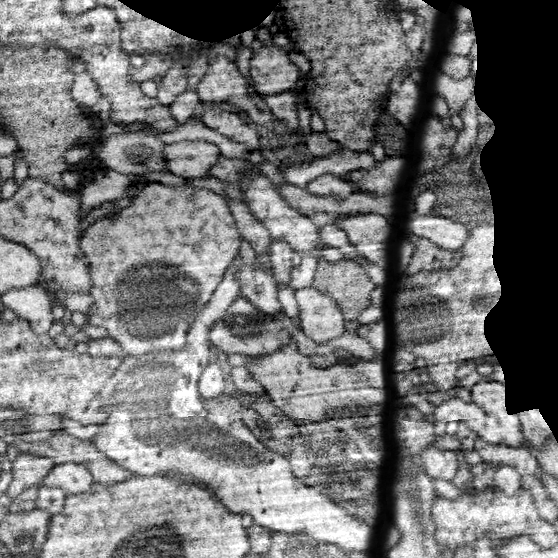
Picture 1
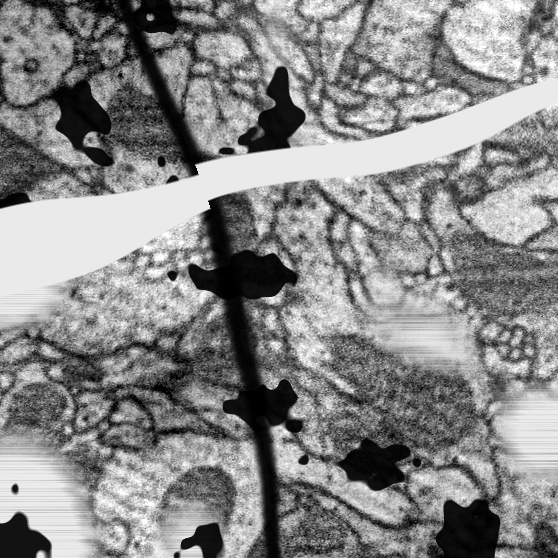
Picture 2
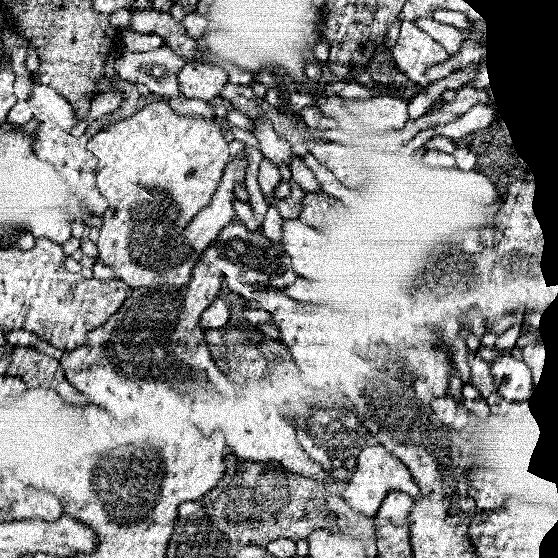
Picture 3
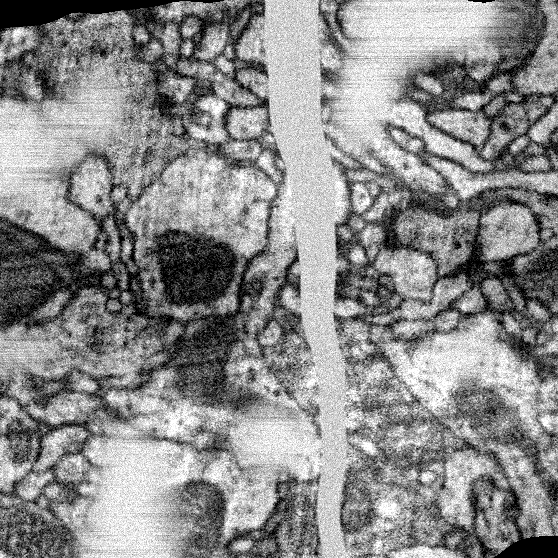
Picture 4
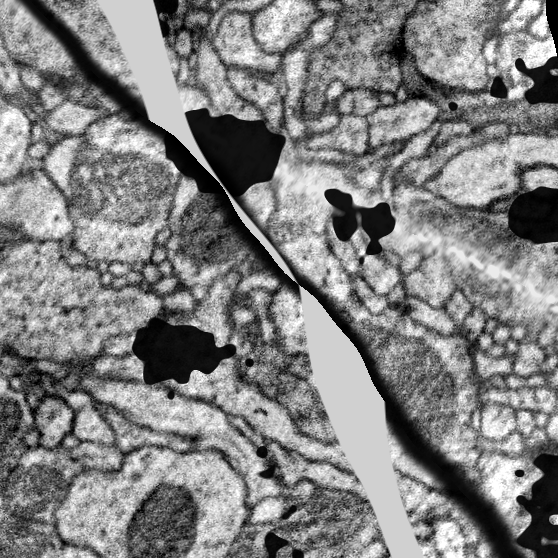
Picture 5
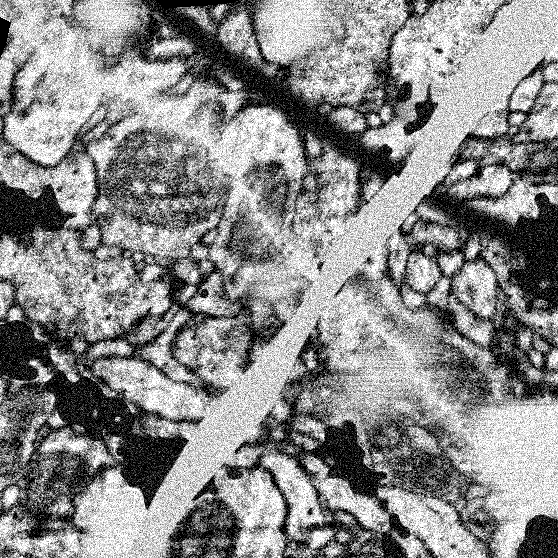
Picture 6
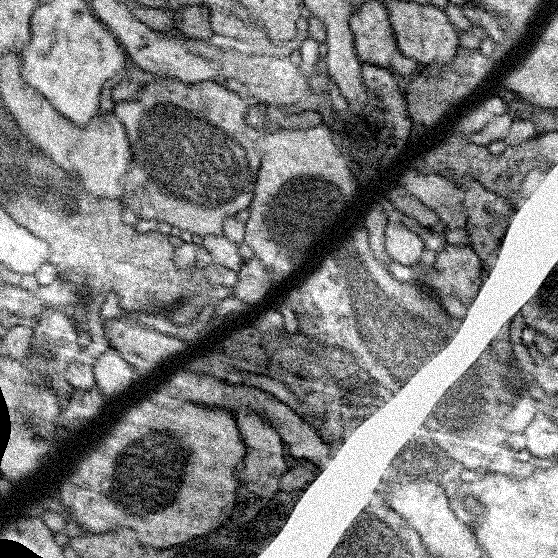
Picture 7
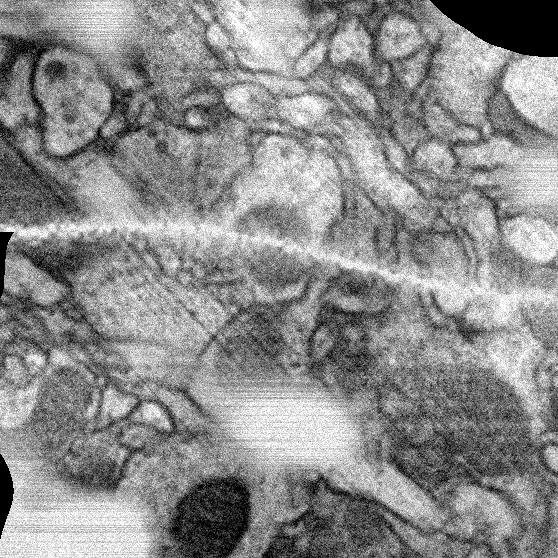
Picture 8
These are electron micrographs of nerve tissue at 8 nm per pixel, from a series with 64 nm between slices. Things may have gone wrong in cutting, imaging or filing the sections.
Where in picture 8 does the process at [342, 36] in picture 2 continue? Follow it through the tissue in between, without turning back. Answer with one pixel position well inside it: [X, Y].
[415, 68]

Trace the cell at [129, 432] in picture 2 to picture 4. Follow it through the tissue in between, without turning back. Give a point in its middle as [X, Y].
[73, 469]

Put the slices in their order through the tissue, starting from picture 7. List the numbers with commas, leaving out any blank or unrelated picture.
7, 6, 5, 2, 8, 1, 3, 4

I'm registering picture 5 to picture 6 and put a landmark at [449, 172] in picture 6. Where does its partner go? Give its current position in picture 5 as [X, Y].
[439, 130]

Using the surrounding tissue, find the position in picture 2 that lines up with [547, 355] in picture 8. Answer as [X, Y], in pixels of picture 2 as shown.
[492, 328]

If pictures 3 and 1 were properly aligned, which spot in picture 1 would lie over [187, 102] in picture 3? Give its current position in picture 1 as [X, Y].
[184, 181]

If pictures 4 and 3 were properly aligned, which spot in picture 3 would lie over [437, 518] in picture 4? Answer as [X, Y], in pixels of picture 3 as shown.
[341, 506]

